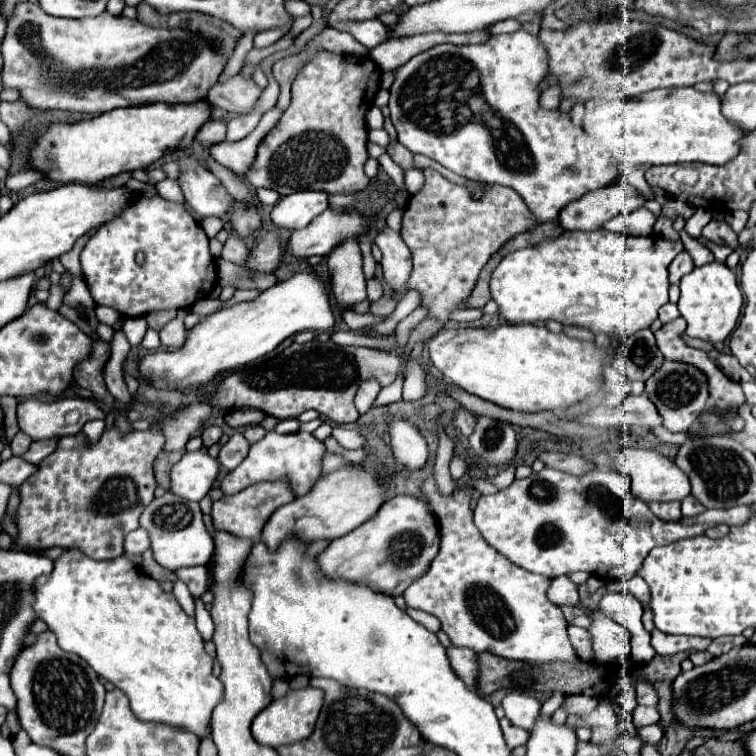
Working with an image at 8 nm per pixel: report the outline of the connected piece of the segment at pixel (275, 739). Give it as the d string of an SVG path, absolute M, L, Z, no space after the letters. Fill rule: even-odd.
M314 687L290 691L286 697L270 703L264 711L256 715L256 719L252 721L254 739L260 745L268 745L276 749L280 745L290 745L294 741L302 741L304 737L310 737L310 733L314 731L314 723L318 719L320 707L322 707L322 699L324 699L324 693Z

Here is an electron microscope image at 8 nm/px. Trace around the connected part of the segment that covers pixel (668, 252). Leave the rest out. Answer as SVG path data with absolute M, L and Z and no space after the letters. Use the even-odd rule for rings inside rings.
M606 229L564 231L556 239L546 239L534 247L506 255L492 273L490 293L498 305L498 317L506 323L558 321L560 325L574 325L594 335L604 333L610 339L624 341L650 327L658 317L658 309L668 303L668 265L682 251L682 241L668 241L658 235L628 237Z

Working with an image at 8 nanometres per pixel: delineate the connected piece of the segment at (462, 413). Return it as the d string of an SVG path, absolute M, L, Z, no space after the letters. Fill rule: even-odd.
M458 409L456 413L454 413L454 425L462 431L462 435L470 435L472 433L472 429L474 429L474 423L476 423L476 415L472 415L470 411L466 411L466 409Z

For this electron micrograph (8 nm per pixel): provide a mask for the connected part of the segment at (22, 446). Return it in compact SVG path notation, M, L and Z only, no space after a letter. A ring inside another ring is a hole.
M18 433L14 439L12 439L12 443L10 443L10 449L12 449L12 453L14 455L20 455L20 453L26 453L26 449L30 447L30 443L32 443L32 439L26 435L26 433Z

